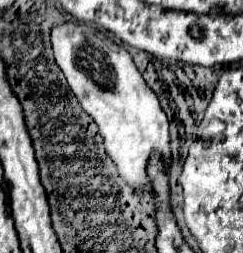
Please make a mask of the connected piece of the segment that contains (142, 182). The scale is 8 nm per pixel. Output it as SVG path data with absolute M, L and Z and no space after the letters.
M58 25L52 29L52 49L54 59L58 67L62 69L72 93L78 97L82 109L96 121L100 127L100 135L104 139L104 147L110 155L110 159L116 165L118 175L132 187L132 189L150 189L148 179L148 159L152 153L160 153L160 159L164 163L164 171L170 169L172 157L170 157L170 135L168 135L168 117L160 107L160 101L156 93L144 83L140 71L136 69L130 53L124 47L118 47L112 39L108 39L104 33L90 25Z

